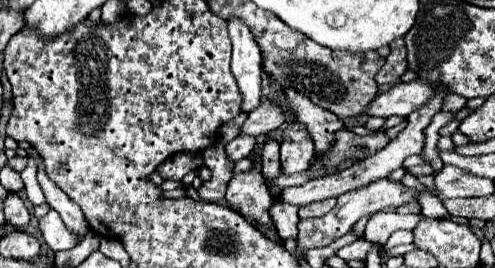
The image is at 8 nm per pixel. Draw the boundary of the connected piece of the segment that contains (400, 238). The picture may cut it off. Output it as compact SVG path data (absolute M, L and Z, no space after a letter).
M398 230L390 236L390 240L384 244L384 250L394 248L398 244L412 244L412 232L408 230Z

